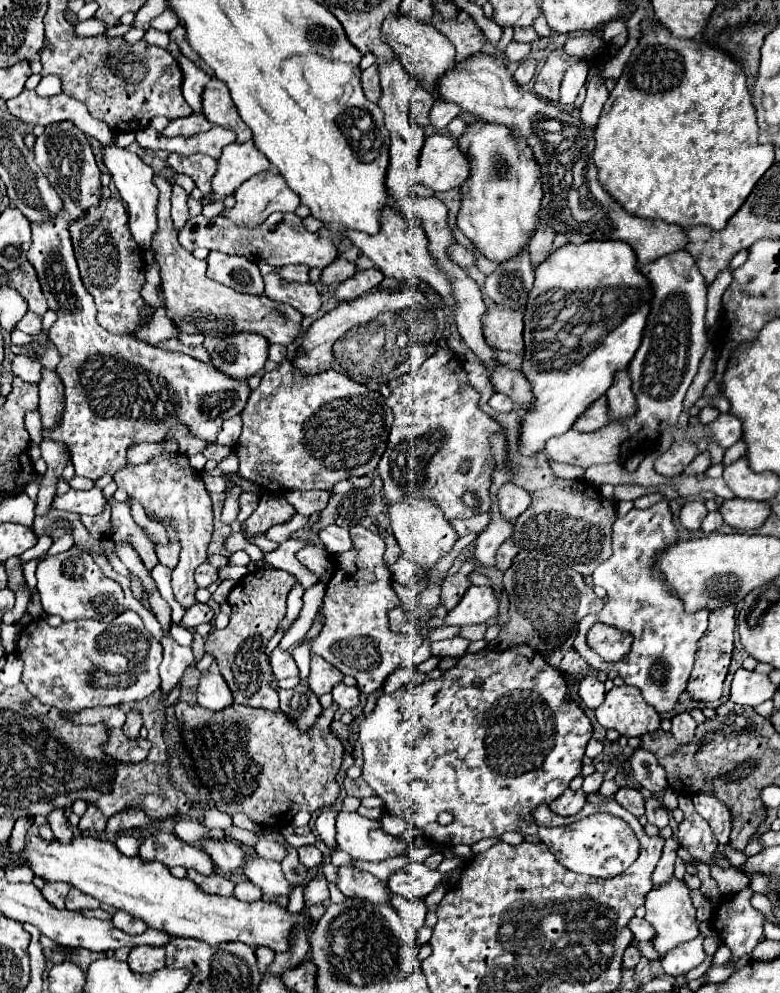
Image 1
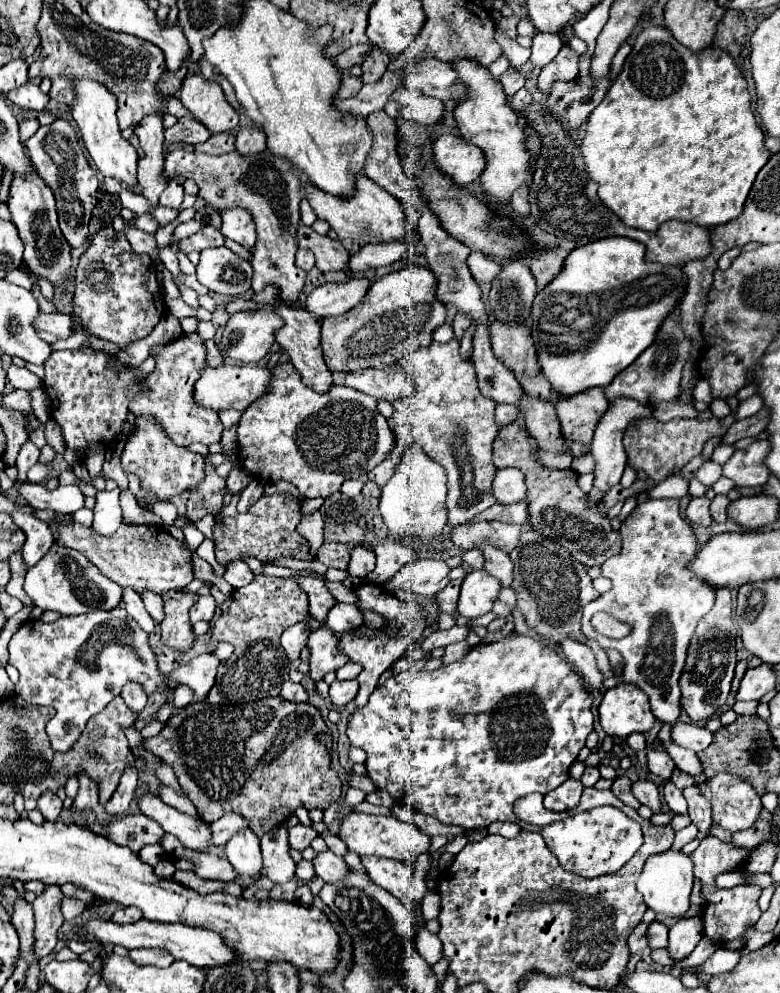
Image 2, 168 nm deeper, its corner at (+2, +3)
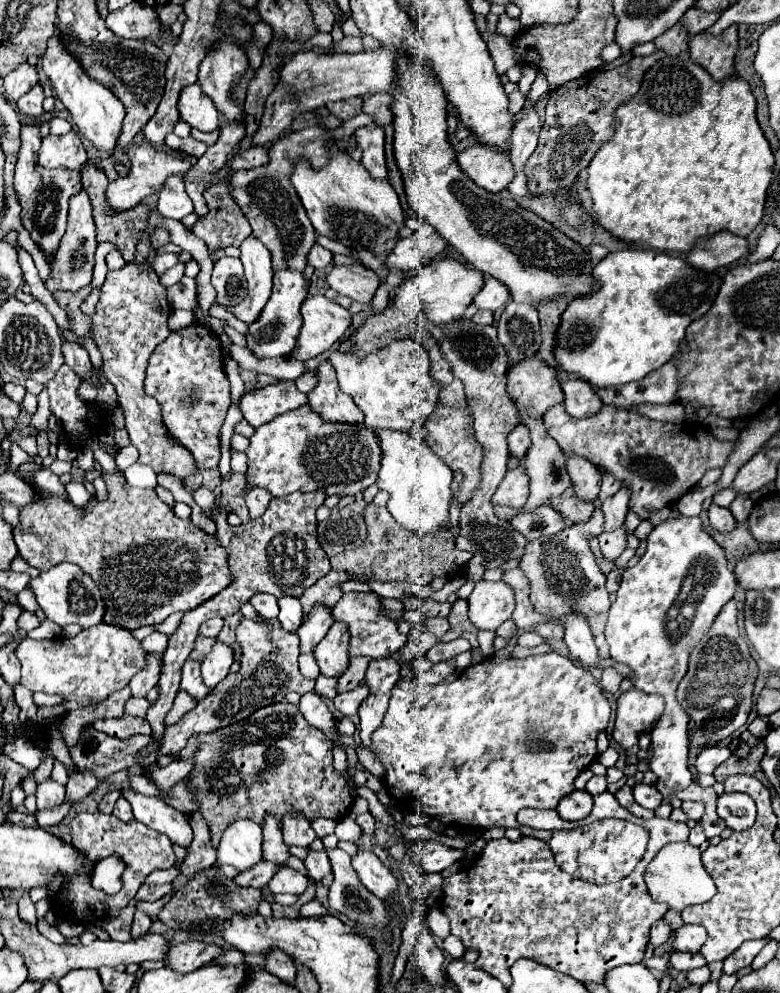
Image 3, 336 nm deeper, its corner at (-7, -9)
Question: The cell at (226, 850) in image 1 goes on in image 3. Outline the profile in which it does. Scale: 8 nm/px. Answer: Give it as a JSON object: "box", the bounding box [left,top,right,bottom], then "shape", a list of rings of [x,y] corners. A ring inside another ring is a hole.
{"box":[121,788,193,848],"shape":[[[123,788],[121,794],[131,802],[135,820],[139,820],[141,824],[145,824],[151,830],[167,834],[171,838],[171,842],[175,842],[183,848],[189,848],[189,844],[193,842],[193,830],[191,830],[187,818],[179,810],[165,806],[165,802],[161,802],[157,798],[143,796],[131,788]]]}

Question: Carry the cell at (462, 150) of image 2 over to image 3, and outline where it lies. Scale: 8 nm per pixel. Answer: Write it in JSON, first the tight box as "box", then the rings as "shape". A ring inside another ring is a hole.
{"box":[457,144,513,192],"shape":[[[481,144],[469,146],[457,154],[459,168],[481,188],[501,192],[513,180],[513,164],[505,152]]]}

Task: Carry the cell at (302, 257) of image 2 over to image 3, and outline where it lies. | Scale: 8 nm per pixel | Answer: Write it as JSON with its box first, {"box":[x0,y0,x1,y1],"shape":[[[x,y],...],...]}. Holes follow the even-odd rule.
{"box":[307,244,333,268],"shape":[[[315,244],[313,250],[307,256],[307,264],[313,266],[313,268],[325,268],[325,266],[331,264],[331,260],[333,260],[333,254],[327,248],[319,246],[319,244]]]}

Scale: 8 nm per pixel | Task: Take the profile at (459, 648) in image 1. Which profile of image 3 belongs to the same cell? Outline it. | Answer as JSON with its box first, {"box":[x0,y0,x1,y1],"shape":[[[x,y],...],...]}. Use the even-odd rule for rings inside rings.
{"box":[427,638,471,662],"shape":[[[457,638],[453,642],[439,642],[439,644],[435,644],[427,652],[427,658],[431,662],[445,662],[445,660],[455,658],[461,652],[467,652],[467,650],[471,650],[471,644],[467,640],[463,640],[463,638]]]}

